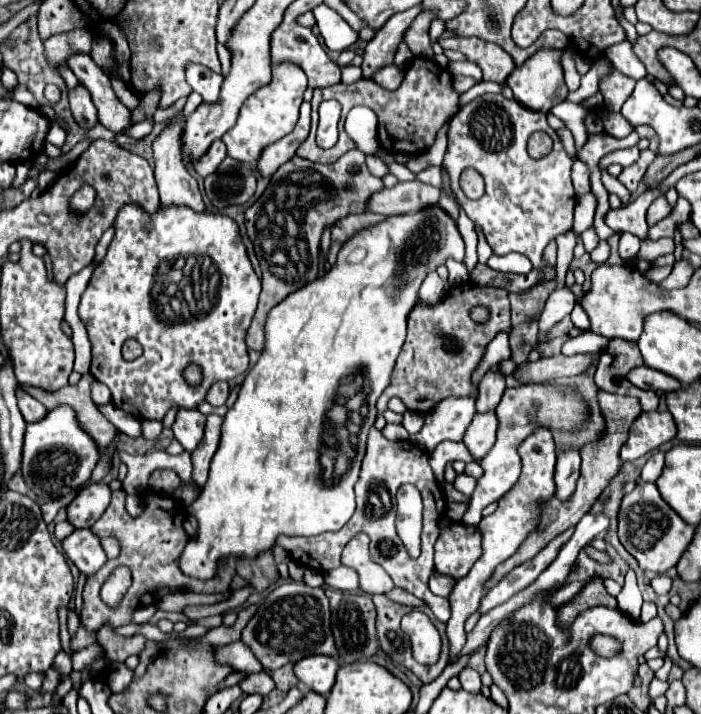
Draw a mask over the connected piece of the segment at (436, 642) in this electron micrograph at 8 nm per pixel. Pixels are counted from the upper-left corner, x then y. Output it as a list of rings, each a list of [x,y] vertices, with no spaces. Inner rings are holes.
[[[413,609],[403,617],[401,627],[411,637],[415,661],[419,661],[423,665],[431,665],[439,659],[439,655],[441,655],[441,637],[439,637],[437,627],[433,625],[425,613]]]

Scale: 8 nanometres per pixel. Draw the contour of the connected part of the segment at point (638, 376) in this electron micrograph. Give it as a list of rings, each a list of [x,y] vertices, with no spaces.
[[[647,365],[635,367],[627,373],[627,379],[639,387],[639,389],[653,389],[653,391],[677,391],[681,387],[681,383],[677,379],[673,379],[671,375],[665,375],[657,369],[651,369]]]

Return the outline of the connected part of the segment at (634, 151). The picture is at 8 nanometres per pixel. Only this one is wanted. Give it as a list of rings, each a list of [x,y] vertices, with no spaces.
[[[629,147],[629,149],[615,149],[611,153],[607,153],[601,161],[599,167],[609,167],[611,163],[619,163],[621,167],[629,167],[639,159],[639,147]]]

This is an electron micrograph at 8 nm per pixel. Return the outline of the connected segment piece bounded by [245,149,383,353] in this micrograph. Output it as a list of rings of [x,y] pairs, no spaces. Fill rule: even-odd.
[[[359,149],[345,153],[331,165],[313,163],[295,155],[275,171],[265,193],[245,211],[245,229],[263,271],[259,307],[247,331],[249,349],[255,349],[257,353],[263,351],[267,313],[287,295],[317,279],[319,241],[325,227],[333,227],[347,215],[365,213],[371,195],[381,189],[383,181],[369,173],[365,155]]]

